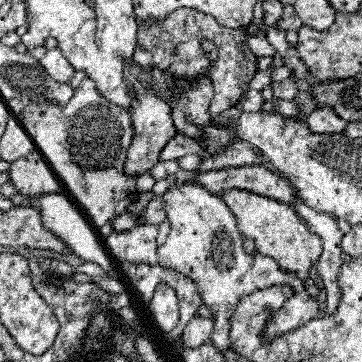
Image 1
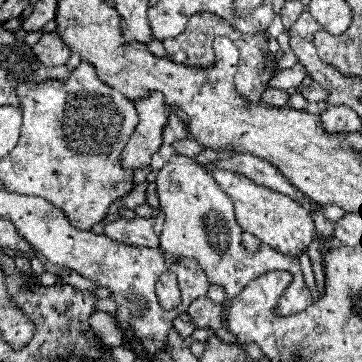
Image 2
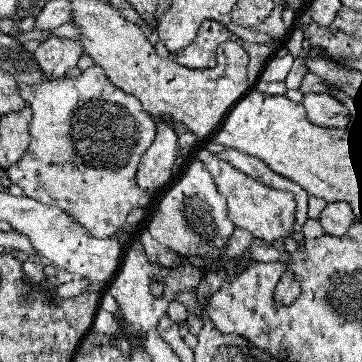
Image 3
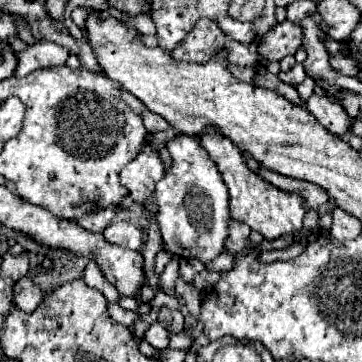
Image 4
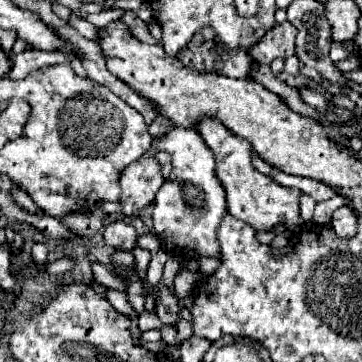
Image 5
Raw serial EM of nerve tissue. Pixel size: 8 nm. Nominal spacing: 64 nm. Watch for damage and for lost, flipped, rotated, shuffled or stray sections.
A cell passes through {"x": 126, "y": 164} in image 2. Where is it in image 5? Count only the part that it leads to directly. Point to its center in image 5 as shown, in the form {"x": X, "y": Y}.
{"x": 140, "y": 183}

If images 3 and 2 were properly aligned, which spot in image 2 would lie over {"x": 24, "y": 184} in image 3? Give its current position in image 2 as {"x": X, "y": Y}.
{"x": 10, "y": 175}

